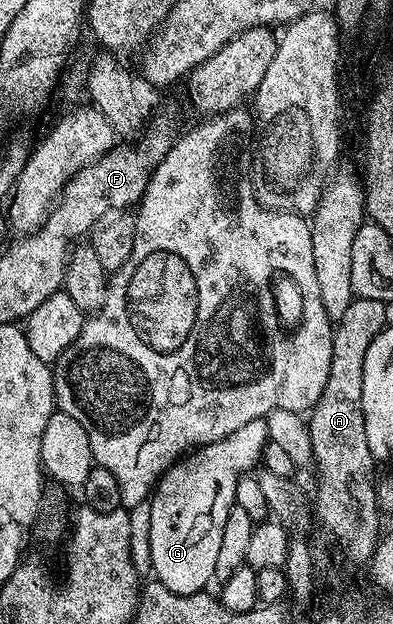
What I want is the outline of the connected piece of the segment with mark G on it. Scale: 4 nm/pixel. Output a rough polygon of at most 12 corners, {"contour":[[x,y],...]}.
{"contour":[[267,420],[191,450],[150,498],[155,580],[209,588]]}

